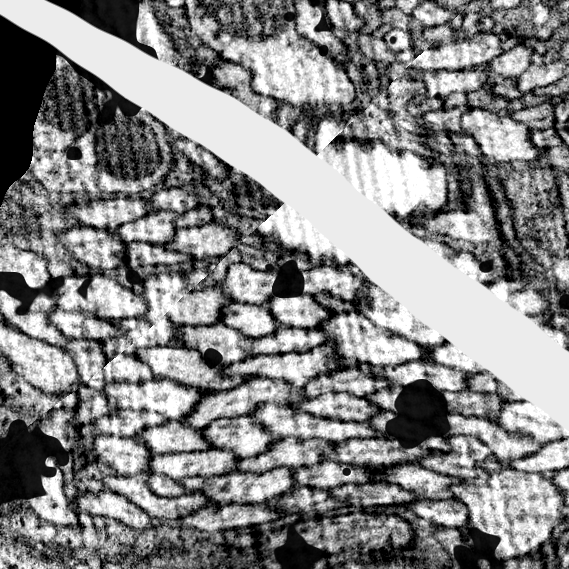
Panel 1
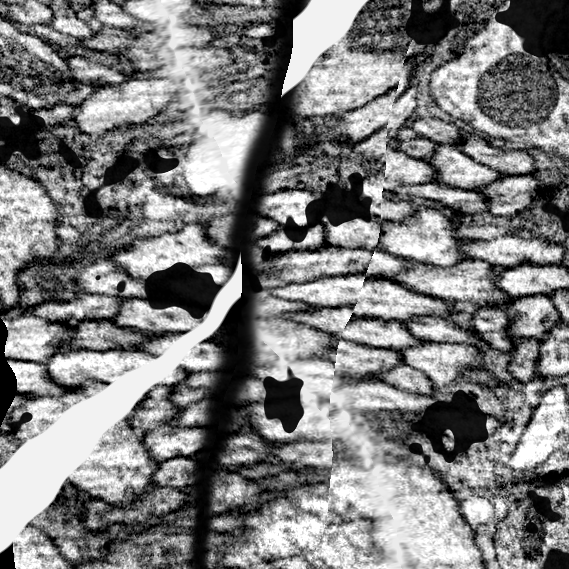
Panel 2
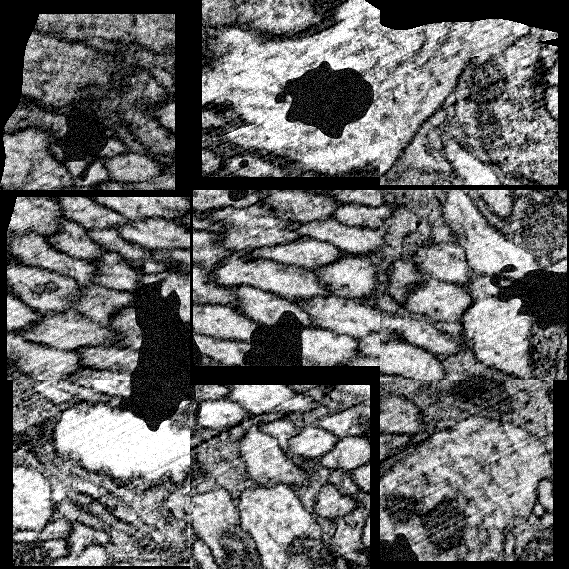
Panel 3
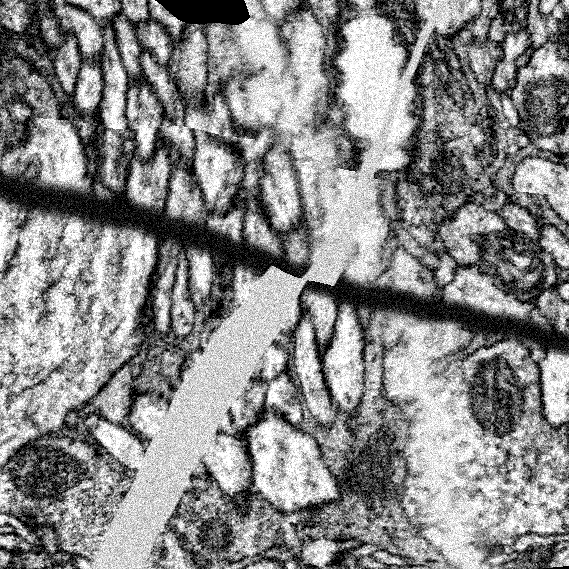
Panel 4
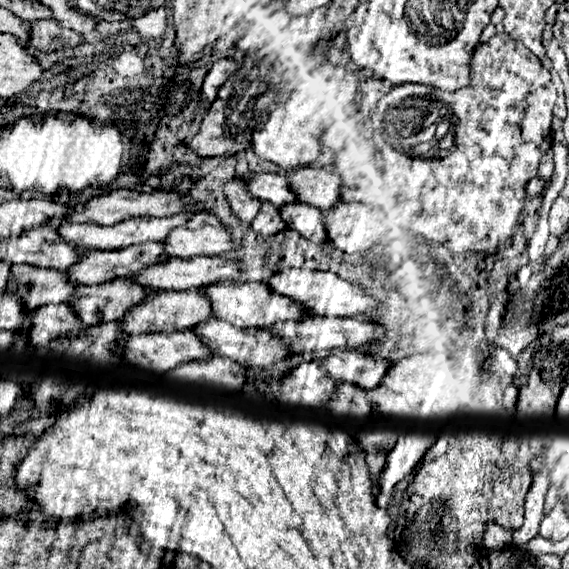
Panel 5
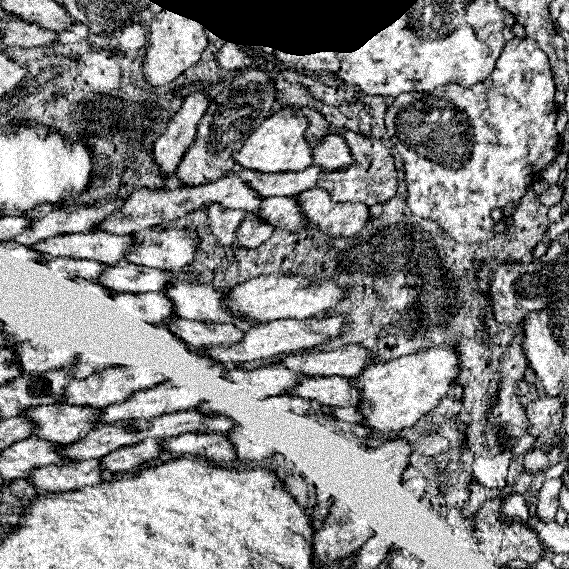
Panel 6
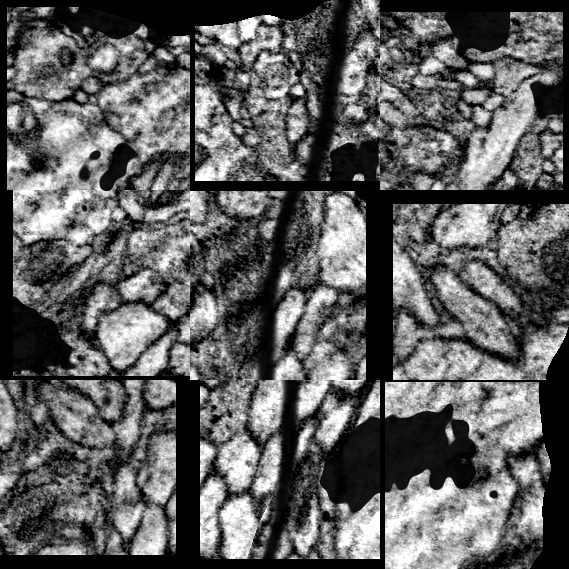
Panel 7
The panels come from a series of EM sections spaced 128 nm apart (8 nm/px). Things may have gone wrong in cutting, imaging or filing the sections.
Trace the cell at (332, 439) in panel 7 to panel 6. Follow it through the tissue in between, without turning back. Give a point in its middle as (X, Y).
(214, 447)

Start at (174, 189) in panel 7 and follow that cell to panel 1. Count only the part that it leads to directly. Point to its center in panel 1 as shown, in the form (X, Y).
(128, 150)

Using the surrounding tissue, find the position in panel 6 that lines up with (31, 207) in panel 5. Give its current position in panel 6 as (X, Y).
(30, 220)

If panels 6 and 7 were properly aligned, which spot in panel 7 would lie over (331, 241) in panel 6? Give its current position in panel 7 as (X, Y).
(218, 304)

